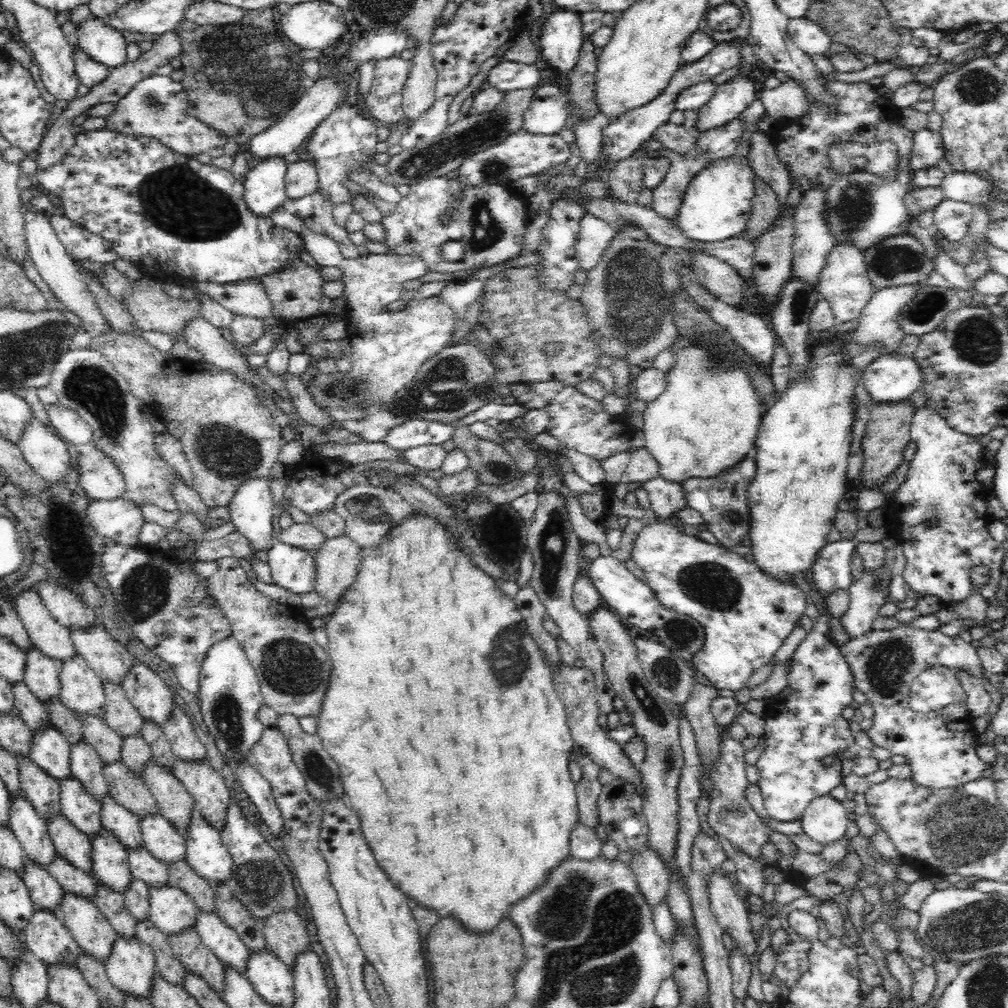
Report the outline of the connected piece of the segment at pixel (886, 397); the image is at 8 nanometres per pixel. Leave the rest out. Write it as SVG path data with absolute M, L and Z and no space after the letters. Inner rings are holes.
M897 352L881 354L862 371L865 390L872 397L873 404L895 403L908 399L922 385L922 369L920 369L918 361L912 357L912 354L902 355Z

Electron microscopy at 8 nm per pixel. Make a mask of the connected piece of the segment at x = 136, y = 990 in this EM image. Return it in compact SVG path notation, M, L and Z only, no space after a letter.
M117 936L111 952L105 970L112 984L128 996L149 999L157 971L149 945L136 936L129 939Z

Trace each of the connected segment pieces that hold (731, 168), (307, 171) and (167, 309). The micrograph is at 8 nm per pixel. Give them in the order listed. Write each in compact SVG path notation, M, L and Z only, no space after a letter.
M732 156L714 161L710 166L703 168L687 186L681 207L677 212L675 221L682 235L698 242L718 242L741 236L751 217L752 198L754 190L756 190L756 183L754 183L756 176L757 174L750 165L744 165L738 161L738 157Z
M298 159L287 166L285 193L288 198L302 198L318 191L316 165L306 159Z
M140 278L135 282L135 287L124 296L122 303L132 316L133 324L141 330L158 330L164 334L173 336L173 343L185 338L183 330L187 328L187 322L200 315L200 303L197 298L185 301L182 298L172 298L162 289L162 283L158 280L150 280L150 278Z

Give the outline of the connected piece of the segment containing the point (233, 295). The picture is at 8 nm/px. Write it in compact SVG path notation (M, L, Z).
M259 278L239 280L238 283L218 284L192 281L191 286L220 301L232 314L264 320L273 315L272 301L268 298Z

